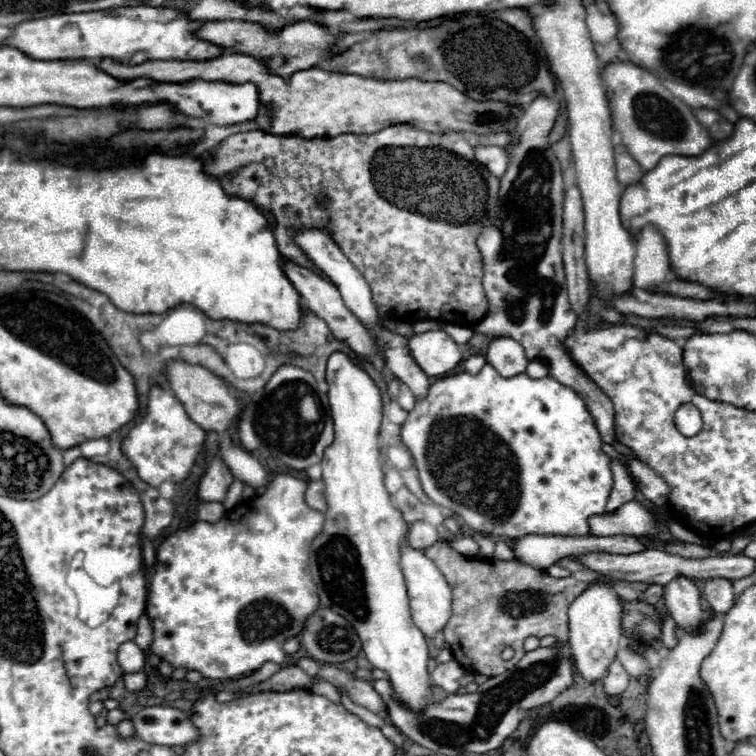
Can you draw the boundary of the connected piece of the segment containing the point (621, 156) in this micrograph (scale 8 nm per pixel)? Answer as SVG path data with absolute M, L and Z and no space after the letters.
M618 144L614 148L614 158L616 158L616 176L618 182L622 186L626 184L634 184L634 180L642 178L642 168L638 166L638 162L626 152L626 148L622 144Z

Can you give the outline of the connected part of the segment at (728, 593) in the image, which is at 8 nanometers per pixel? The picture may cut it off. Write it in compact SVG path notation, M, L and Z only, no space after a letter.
M710 578L704 582L702 588L706 600L718 614L726 614L734 604L734 592L732 592L732 580L728 578Z

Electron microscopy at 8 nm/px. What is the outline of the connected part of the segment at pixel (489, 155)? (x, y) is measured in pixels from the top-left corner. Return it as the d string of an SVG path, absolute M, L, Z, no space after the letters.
M478 146L474 150L474 158L488 168L488 172L492 172L494 176L502 176L502 172L506 172L506 152L504 148L498 148L498 146Z

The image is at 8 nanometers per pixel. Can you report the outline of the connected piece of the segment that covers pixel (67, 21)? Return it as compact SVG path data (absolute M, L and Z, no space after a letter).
M132 6L132 8L114 8L114 10L98 10L88 14L56 14L38 20L28 20L14 26L12 34L4 40L6 46L18 48L26 56L34 60L90 60L96 62L100 58L112 58L122 64L142 64L146 60L210 60L220 56L222 48L214 44L206 44L194 36L194 22L188 20L182 12L172 8L152 8L152 6Z

